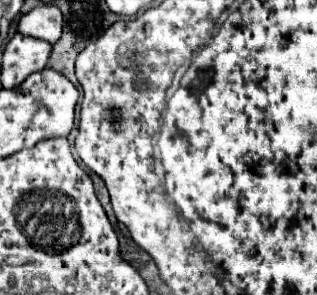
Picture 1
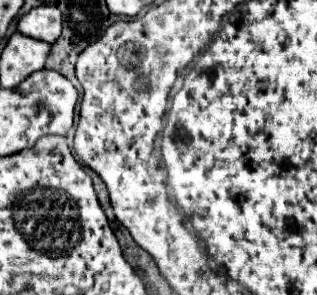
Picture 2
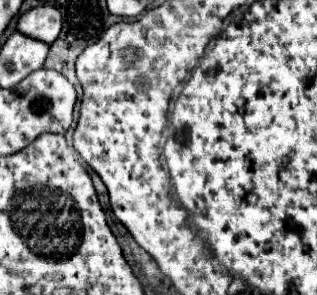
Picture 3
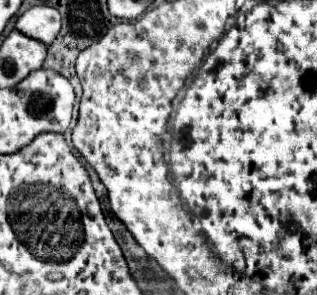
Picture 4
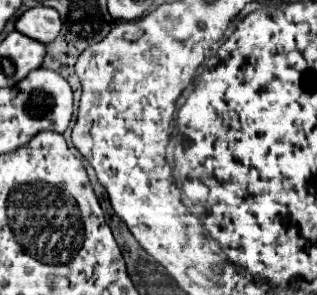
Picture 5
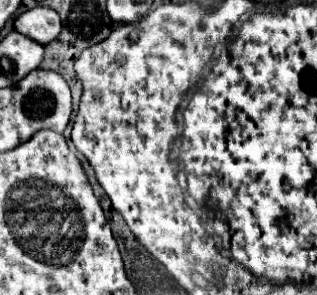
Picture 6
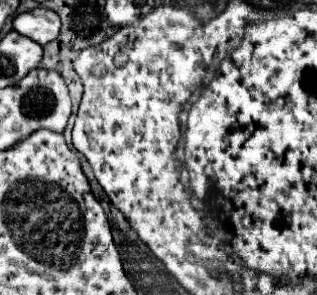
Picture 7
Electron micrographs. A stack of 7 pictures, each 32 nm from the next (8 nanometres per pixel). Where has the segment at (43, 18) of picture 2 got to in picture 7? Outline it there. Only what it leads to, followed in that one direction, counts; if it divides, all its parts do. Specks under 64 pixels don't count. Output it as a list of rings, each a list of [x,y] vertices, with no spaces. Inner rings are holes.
[[[34,8],[14,18],[14,30],[44,46],[58,36],[60,16],[48,8]]]

